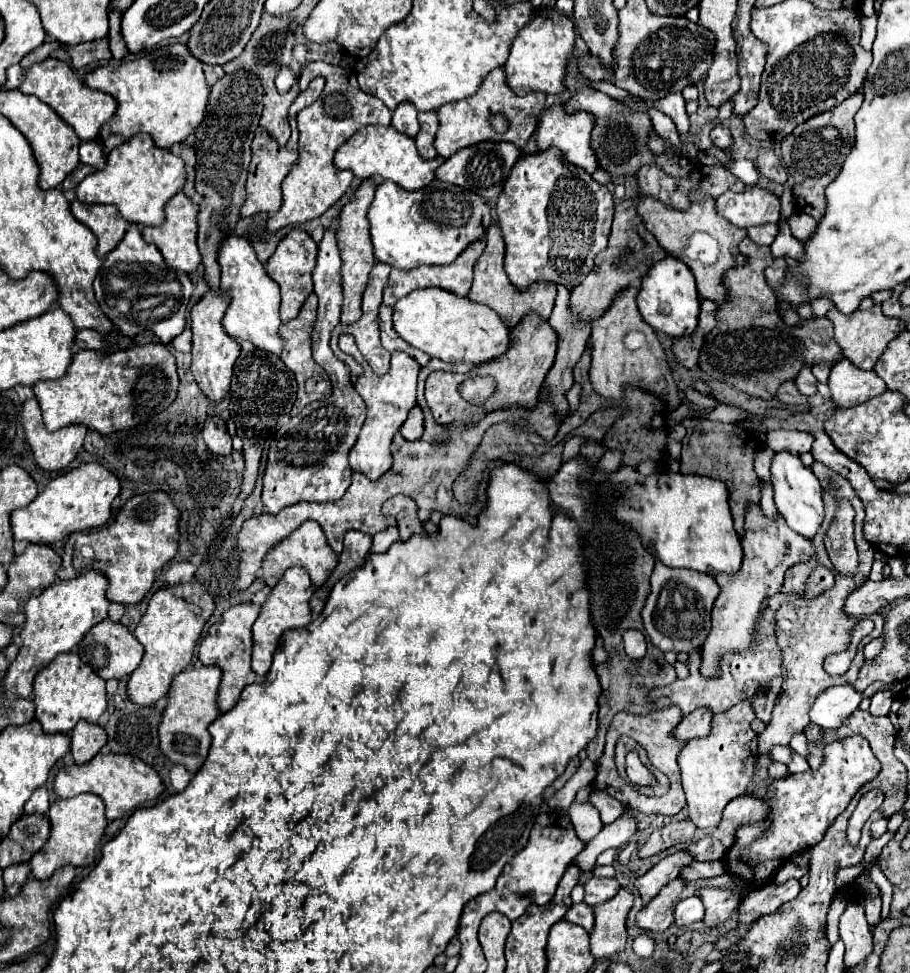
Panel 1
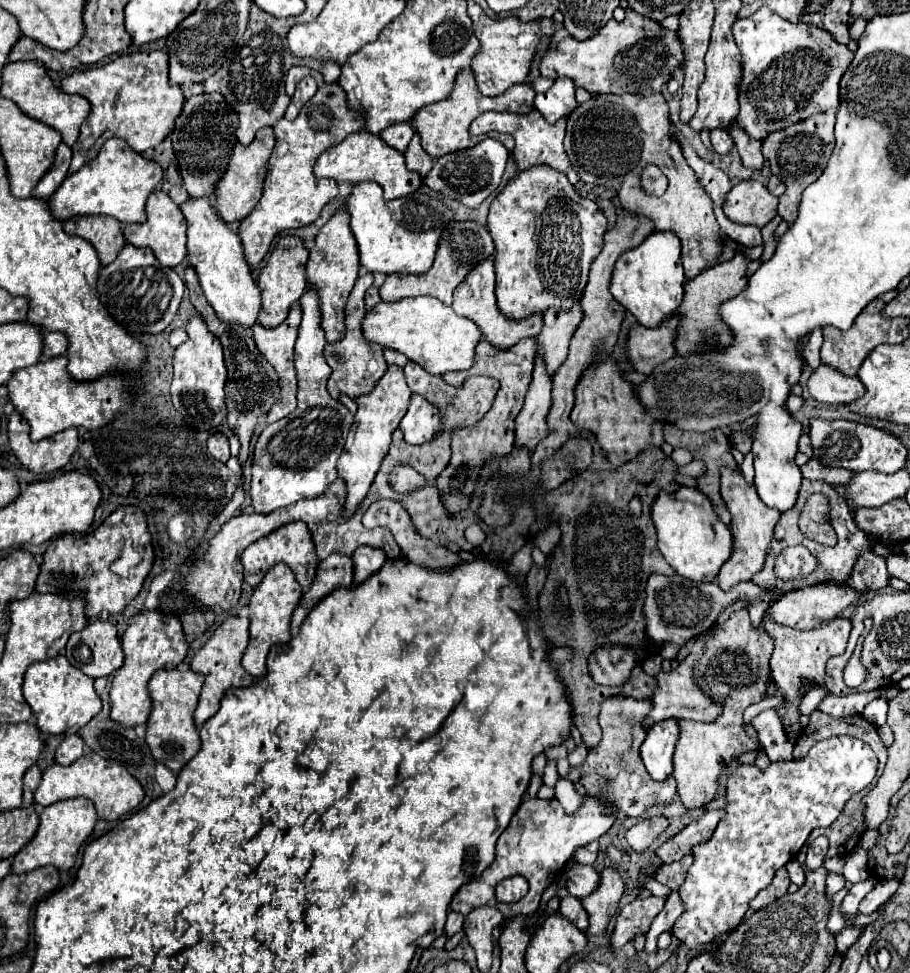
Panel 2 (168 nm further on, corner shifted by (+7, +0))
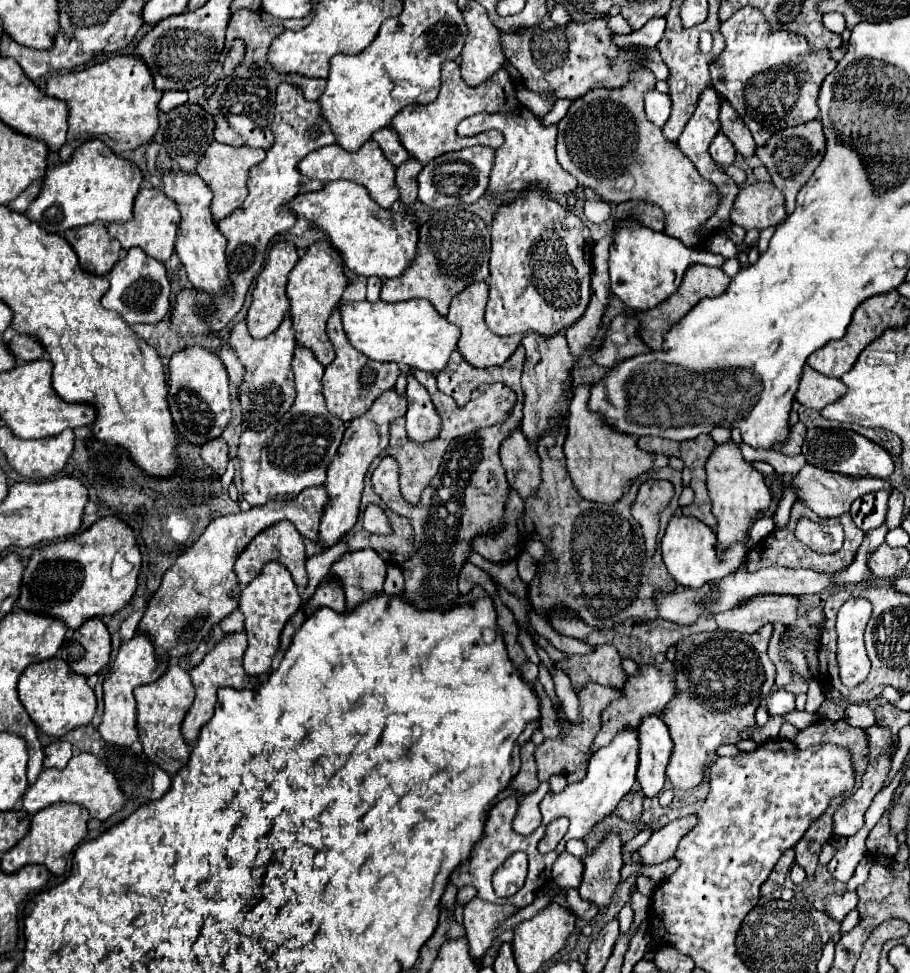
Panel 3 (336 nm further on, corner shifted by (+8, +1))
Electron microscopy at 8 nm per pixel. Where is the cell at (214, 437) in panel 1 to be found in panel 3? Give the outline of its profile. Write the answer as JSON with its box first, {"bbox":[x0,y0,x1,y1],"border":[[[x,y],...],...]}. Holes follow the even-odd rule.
{"bbox":[201,438,227,478],"border":[[[223,438],[209,440],[207,444],[201,446],[201,458],[205,460],[207,466],[211,466],[213,474],[221,478],[227,470],[227,444]]]}

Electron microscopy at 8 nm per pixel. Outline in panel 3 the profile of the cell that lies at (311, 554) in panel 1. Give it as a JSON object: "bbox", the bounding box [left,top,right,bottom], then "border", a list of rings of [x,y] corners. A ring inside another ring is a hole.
{"bbox":[235,520,307,592],"border":[[[287,520],[285,522],[277,522],[273,526],[269,526],[267,530],[263,530],[259,536],[253,538],[253,542],[239,554],[237,562],[235,562],[235,572],[237,572],[237,578],[239,578],[239,584],[241,586],[247,586],[259,572],[261,568],[267,564],[267,562],[281,562],[293,576],[293,582],[297,586],[299,592],[303,592],[303,588],[307,586],[307,572],[305,572],[305,562],[307,562],[307,554],[305,554],[305,546],[303,546],[303,538],[301,534],[297,532],[297,528],[293,524],[289,524]]]}

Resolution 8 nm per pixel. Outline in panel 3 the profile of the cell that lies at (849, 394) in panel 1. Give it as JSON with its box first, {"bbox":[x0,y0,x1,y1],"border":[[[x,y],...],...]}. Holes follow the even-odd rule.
{"bbox":[795,366,847,410],"border":[[[805,366],[795,400],[807,408],[821,410],[827,404],[837,402],[845,392],[847,392],[847,388],[839,378],[827,378],[823,374],[819,374],[817,370]]]}

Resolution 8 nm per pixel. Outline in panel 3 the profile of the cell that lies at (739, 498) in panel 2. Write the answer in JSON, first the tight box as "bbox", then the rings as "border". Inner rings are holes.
{"bbox":[707,440,771,546],"border":[[[729,440],[715,448],[707,464],[707,490],[713,502],[713,516],[717,518],[717,540],[721,546],[733,542],[747,544],[747,530],[753,526],[757,514],[771,504],[771,492],[763,480],[763,474],[755,470],[741,454],[741,448]]]}

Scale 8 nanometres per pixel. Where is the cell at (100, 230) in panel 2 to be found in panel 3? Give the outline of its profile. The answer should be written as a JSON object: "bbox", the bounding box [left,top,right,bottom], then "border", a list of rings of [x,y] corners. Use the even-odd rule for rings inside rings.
{"bbox":[65,222,121,276],"border":[[[93,222],[65,232],[65,240],[73,246],[85,272],[105,276],[119,260],[121,245],[109,236],[103,222]]]}

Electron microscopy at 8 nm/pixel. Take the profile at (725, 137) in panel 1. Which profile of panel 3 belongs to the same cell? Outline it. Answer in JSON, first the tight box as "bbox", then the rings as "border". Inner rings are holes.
{"bbox":[709,132,735,166],"border":[[[721,132],[715,136],[715,140],[711,142],[711,148],[709,148],[709,154],[713,158],[715,164],[719,166],[731,166],[733,160],[735,160],[735,148],[731,144],[731,140],[727,136],[723,136]]]}

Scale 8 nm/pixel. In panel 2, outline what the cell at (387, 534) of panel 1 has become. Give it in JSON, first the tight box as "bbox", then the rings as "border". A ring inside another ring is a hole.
{"bbox":[354,545,386,585],"border":[[[360,545],[354,551],[354,585],[376,573],[384,561],[386,555],[382,549],[374,549],[372,545]]]}

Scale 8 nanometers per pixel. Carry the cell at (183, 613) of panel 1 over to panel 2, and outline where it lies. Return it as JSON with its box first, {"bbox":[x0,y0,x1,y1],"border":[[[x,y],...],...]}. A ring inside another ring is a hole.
{"bbox":[110,609,188,727],"border":[[[142,609],[128,621],[128,629],[122,635],[122,649],[124,649],[124,665],[114,673],[112,685],[110,685],[110,717],[126,727],[136,727],[144,723],[150,715],[152,701],[148,691],[148,681],[154,671],[158,669],[174,669],[178,667],[186,653],[188,653],[188,641],[182,627],[180,617],[174,617],[174,613],[158,613],[158,609]]]}

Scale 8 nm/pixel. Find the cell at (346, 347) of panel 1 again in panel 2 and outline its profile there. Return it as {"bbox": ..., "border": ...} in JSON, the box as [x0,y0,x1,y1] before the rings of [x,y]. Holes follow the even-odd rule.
{"bbox":[338,365,412,517],"border":[[[388,365],[384,377],[370,391],[370,395],[354,399],[358,405],[358,411],[354,415],[354,425],[348,433],[344,451],[338,459],[338,475],[348,483],[348,499],[346,499],[346,507],[344,507],[346,517],[350,517],[354,513],[354,509],[358,507],[358,503],[366,497],[366,493],[378,473],[378,467],[380,467],[384,455],[388,453],[388,447],[392,441],[392,431],[398,427],[400,419],[404,417],[404,413],[408,409],[410,397],[412,397],[412,393],[404,381],[402,367]]]}

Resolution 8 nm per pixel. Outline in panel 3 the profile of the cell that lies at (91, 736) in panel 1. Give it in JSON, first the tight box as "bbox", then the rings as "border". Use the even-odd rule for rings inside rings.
{"bbox":[43,742,73,770],"border":[[[51,742],[43,748],[43,752],[45,752],[43,768],[59,768],[61,770],[67,766],[67,760],[73,756],[69,742]]]}

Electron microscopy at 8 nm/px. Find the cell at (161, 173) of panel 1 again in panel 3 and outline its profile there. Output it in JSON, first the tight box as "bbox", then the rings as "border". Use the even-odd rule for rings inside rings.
{"bbox":[25,140,141,236],"border":[[[89,140],[89,144],[75,148],[67,162],[47,168],[41,192],[37,194],[37,200],[33,200],[33,206],[25,210],[25,216],[41,224],[45,232],[59,236],[69,228],[93,222],[125,222],[133,216],[133,200],[141,180],[141,170],[133,162],[115,156],[101,140]]]}

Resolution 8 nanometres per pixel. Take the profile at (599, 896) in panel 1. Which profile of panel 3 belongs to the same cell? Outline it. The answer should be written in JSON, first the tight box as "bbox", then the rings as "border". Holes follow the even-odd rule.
{"bbox":[553,852,583,888],"border":[[[561,852],[561,856],[553,864],[553,882],[561,888],[579,888],[583,874],[583,862],[569,852]]]}

